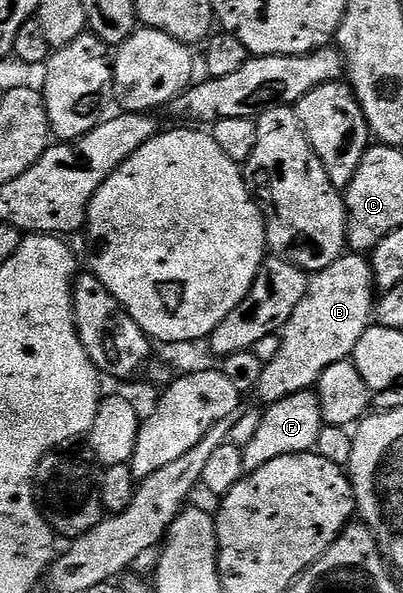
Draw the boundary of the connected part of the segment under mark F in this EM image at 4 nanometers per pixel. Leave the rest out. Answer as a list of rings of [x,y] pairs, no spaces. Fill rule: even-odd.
[[[314,390],[293,393],[292,396],[270,404],[261,414],[261,425],[257,425],[253,441],[242,444],[244,472],[261,469],[261,465],[269,465],[269,461],[277,461],[277,457],[314,452],[318,445],[318,435],[324,426],[321,401]]]

